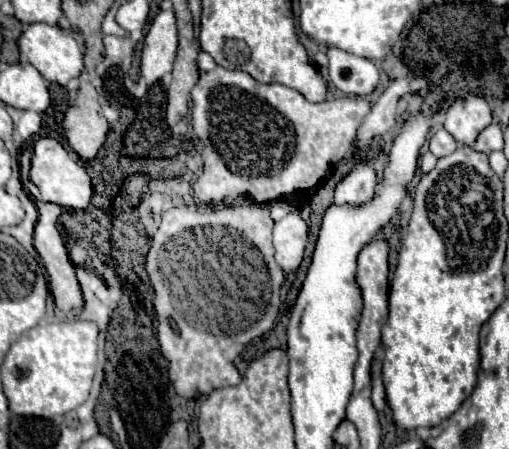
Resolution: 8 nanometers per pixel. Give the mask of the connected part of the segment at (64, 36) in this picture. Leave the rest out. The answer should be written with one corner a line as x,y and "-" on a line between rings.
30,24
18,40
20,54
48,80
54,84
68,84
72,78
78,78
84,70
84,40
72,30
62,30
48,24

